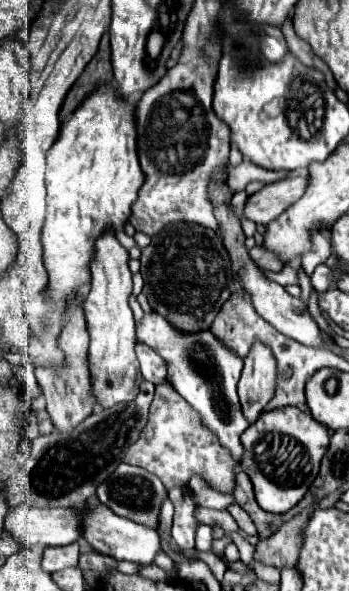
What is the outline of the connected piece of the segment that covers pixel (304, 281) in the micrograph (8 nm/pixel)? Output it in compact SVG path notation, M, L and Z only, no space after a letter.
M301 266L298 269L298 282L302 290L301 300L307 304L311 295L312 285L310 282L310 278L307 276L307 274Z

